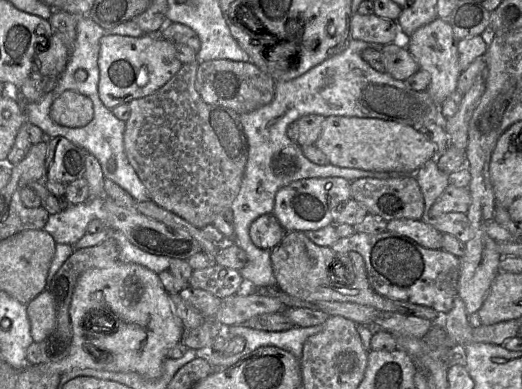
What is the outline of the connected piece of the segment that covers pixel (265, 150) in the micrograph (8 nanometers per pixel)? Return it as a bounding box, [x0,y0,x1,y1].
[231,39,441,290]

